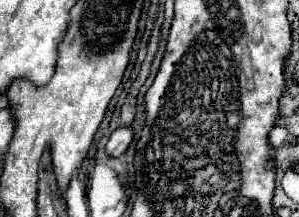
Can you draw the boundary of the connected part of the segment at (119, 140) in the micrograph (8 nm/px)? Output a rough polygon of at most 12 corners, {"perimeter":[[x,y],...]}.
{"perimeter":[[133,126],[117,128],[107,152],[119,158],[133,140]]}

